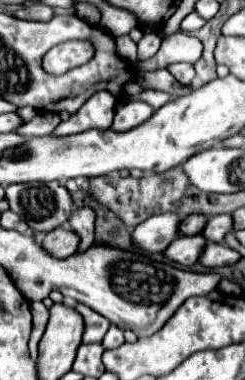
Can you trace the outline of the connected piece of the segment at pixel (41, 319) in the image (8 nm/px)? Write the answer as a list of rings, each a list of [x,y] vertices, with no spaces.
[[[30,303],[32,309],[32,317],[34,317],[34,327],[32,327],[32,337],[30,337],[30,355],[36,361],[38,359],[38,341],[44,335],[46,323],[48,323],[48,309],[44,307],[44,303]]]

